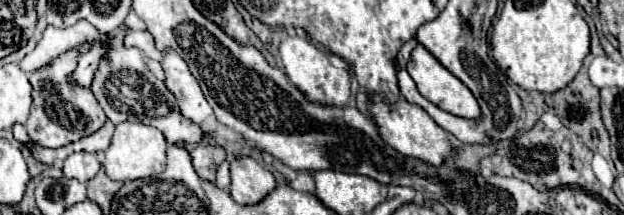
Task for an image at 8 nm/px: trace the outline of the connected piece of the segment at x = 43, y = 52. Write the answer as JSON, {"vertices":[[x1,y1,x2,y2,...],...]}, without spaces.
{"vertices":[[80,19,78,23,74,23,70,27,64,27,64,29,48,25,42,39,34,47,34,51,30,51,20,61,20,67,26,73,36,71,36,69,48,65,48,61,52,61,52,57,58,57,60,53,66,53,72,45,80,45,80,41,88,41,88,37,96,37,96,41,100,41,100,37,104,37,104,35,100,35,100,31,94,29,84,19]]}

